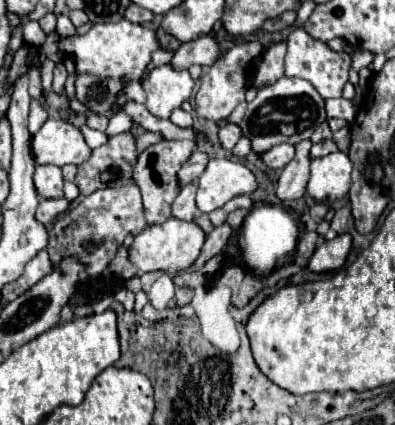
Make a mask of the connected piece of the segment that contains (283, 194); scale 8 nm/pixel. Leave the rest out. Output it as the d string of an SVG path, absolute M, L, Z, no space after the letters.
M304 139L296 145L294 159L284 167L278 179L276 185L278 199L292 201L292 199L300 199L306 193L306 185L310 179L310 147L312 147L310 139Z

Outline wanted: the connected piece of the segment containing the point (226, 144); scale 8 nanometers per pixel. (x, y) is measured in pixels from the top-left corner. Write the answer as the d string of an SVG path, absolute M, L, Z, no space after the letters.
M228 123L228 125L224 125L224 127L220 129L220 143L222 143L224 149L232 149L232 147L238 143L240 137L242 137L242 131L240 131L240 127L234 125L234 123Z

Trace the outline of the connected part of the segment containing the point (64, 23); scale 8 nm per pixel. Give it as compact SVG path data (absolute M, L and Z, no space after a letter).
M61 14L57 16L56 33L60 37L67 37L75 35L76 27L72 24L68 15Z

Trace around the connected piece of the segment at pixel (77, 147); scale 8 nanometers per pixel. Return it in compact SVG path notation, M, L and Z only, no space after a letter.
M48 119L32 137L32 153L38 165L80 165L90 155L78 127L62 119Z

